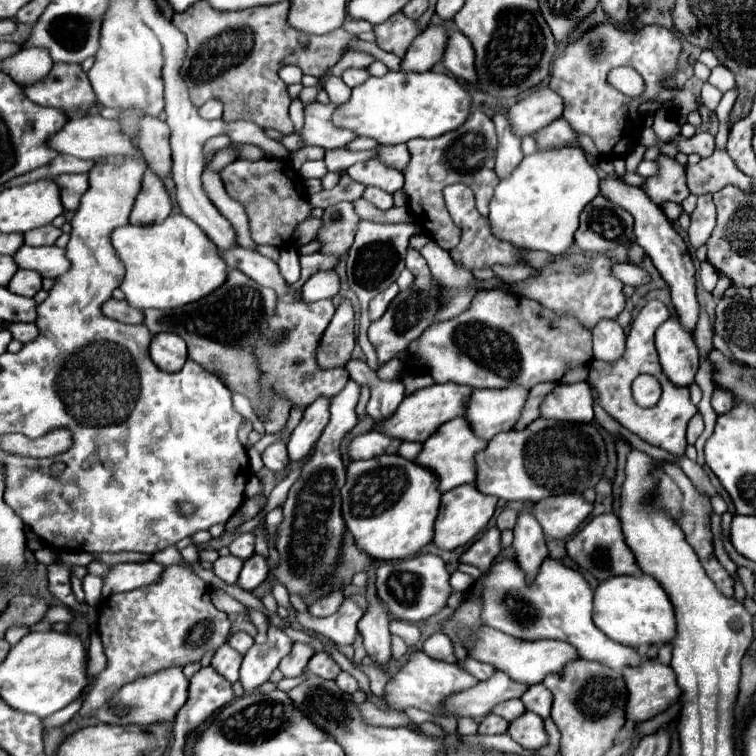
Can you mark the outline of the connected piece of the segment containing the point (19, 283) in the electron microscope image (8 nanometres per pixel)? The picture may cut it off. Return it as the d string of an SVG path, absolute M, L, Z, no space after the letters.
M18 270L12 280L8 282L8 288L16 294L22 294L22 296L34 296L40 288L42 288L42 278L38 272L34 270Z

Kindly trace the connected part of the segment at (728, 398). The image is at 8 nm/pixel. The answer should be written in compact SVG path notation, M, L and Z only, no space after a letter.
M714 390L714 396L712 396L712 408L718 416L726 414L728 410L732 410L734 406L734 400L732 400L732 394L724 392L724 390Z

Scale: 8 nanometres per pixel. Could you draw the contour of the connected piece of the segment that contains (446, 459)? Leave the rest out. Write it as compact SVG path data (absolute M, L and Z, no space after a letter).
M454 418L446 424L442 424L438 428L438 432L432 434L424 442L424 448L418 454L416 462L420 466L432 470L438 476L438 480L440 480L438 490L440 492L448 492L456 486L462 486L462 484L468 484L468 482L476 480L476 460L474 460L474 456L476 456L476 452L484 450L486 446L488 446L488 440L474 434L474 430L472 430L472 426L466 418Z

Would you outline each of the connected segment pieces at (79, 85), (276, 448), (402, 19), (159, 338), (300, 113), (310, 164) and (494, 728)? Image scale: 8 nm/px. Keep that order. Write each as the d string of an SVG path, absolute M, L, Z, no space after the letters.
M58 62L48 72L48 78L38 80L32 86L22 86L22 90L32 102L58 108L64 114L86 116L88 110L96 106L96 94L80 64Z
M274 442L270 444L264 452L262 452L262 460L264 466L270 470L284 470L288 466L288 452L286 452L286 444L284 442Z
M396 12L386 22L374 26L374 32L378 38L376 44L382 50L392 52L402 58L402 54L408 50L410 42L418 36L418 26L416 26L416 20L410 20L402 12Z
M160 332L152 336L150 356L154 364L164 372L178 372L186 362L186 342L172 332Z
M294 98L289 107L289 115L292 120L295 132L300 133L304 125L304 105L300 98Z
M308 160L302 164L300 168L300 176L306 180L306 178L322 178L326 174L326 164L324 160Z
M488 714L480 728L478 728L478 734L504 734L508 730L508 722L496 714Z

